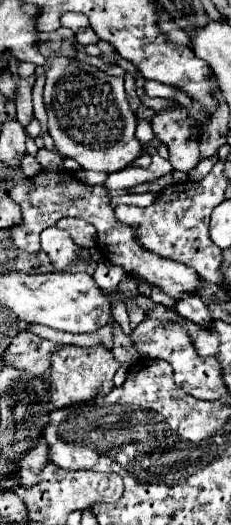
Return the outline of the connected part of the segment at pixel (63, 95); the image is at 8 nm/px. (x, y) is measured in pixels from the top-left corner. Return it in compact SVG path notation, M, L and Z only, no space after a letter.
M53 57L47 59L45 65L45 109L49 115L49 135L53 137L57 149L65 155L75 159L83 169L89 171L103 171L103 173L115 173L131 165L137 157L143 155L143 143L135 137L137 127L137 115L131 111L127 99L125 99L125 87L123 77L113 77L103 73L101 69L87 65L77 59L67 57Z

